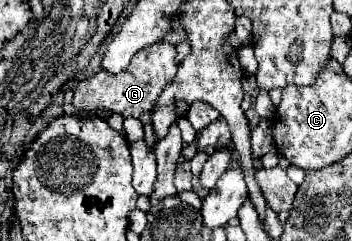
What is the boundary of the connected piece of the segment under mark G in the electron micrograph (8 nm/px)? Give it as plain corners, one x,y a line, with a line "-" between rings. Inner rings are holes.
157,42
151,48
145,48
143,52
139,52
139,56
135,56
135,60
131,60
131,64
119,72
119,74
111,74
111,72
97,72
93,78
87,78
83,82
79,82
75,86
75,98
73,98
73,106
79,110
111,110
113,114
121,114
123,118
137,118
143,124
153,124
151,122
151,112
155,108
155,102
161,94
161,90
165,86
169,86
177,74
179,62
175,60
177,56
177,48
171,42

